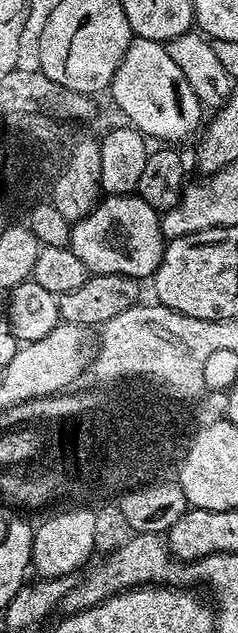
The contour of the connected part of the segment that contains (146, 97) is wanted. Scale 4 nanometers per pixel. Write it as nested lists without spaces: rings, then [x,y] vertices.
[[[133,39],[132,45],[126,50],[126,54],[114,74],[110,85],[111,92],[113,102],[120,107],[121,114],[128,119],[125,121],[131,127],[144,133],[145,137],[151,138],[153,141],[155,141],[154,139],[160,140],[156,142],[176,142],[172,140],[186,139],[196,127],[198,127],[197,129],[201,127],[206,116],[198,94],[194,94],[194,90],[190,90],[190,82],[186,82],[186,74],[182,74],[178,62],[174,62],[174,58],[170,58],[167,47],[159,40]]]

